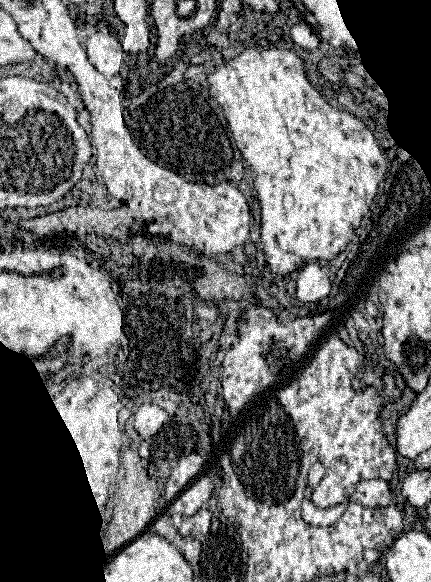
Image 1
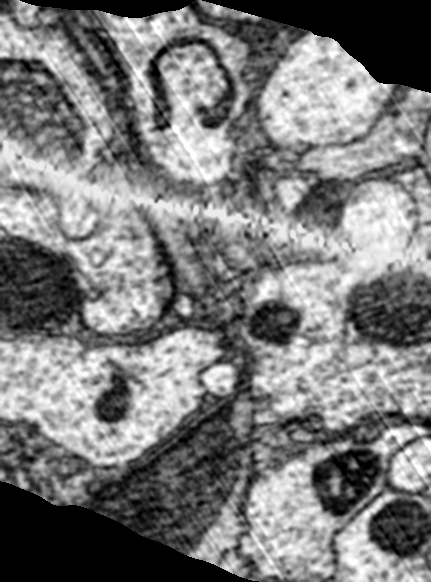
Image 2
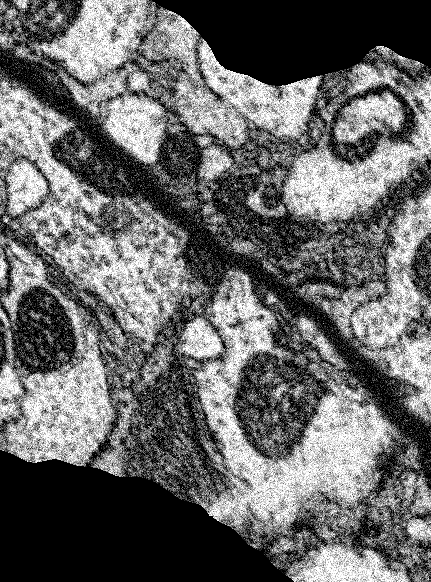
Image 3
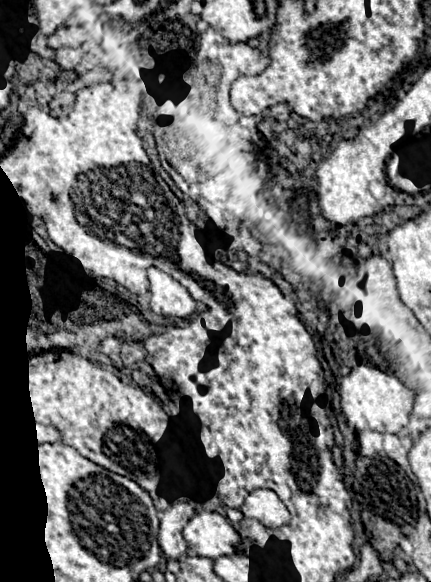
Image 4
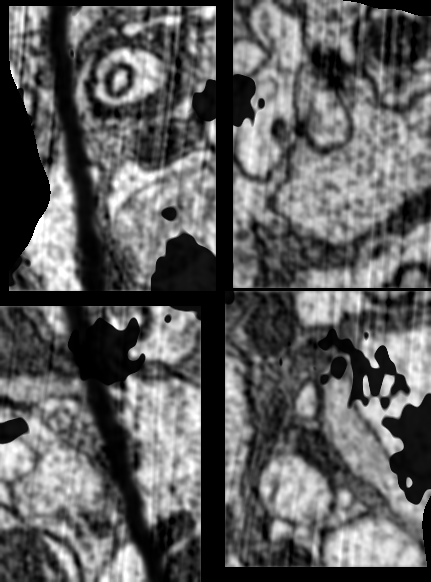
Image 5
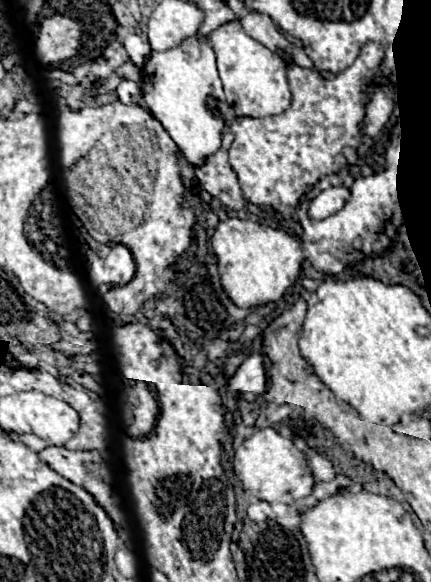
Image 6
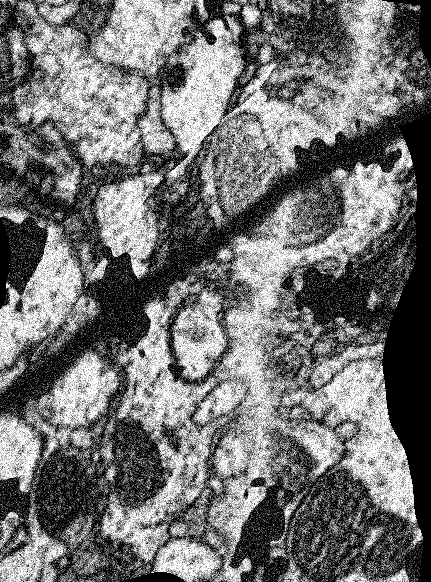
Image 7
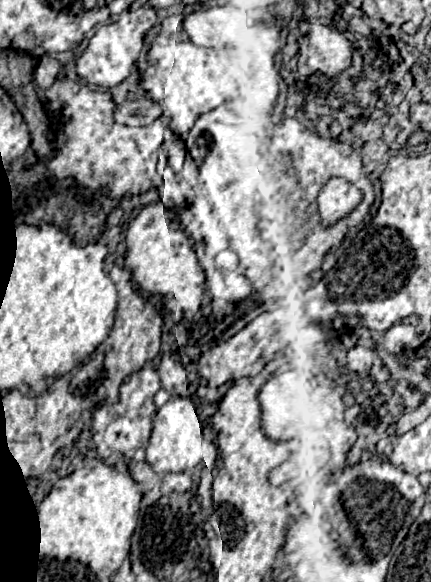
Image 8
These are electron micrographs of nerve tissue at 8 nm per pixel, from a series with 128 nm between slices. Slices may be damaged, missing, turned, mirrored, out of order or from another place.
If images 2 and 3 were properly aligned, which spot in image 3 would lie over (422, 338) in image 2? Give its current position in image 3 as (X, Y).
(73, 173)

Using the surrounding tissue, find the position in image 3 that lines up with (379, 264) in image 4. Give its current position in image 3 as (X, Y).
(253, 146)

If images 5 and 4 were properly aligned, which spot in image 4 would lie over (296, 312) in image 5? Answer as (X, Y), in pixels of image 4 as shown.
(314, 213)

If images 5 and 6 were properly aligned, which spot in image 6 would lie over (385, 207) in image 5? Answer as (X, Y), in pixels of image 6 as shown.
(325, 161)

